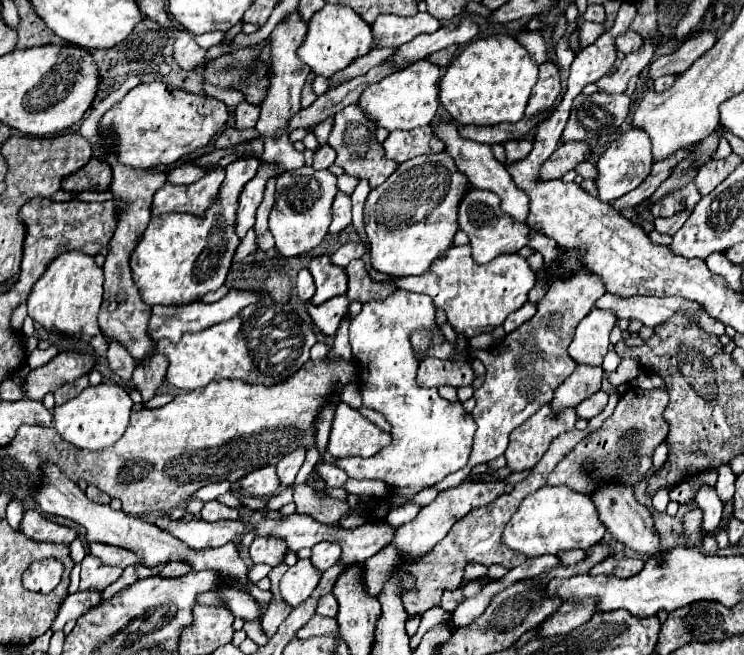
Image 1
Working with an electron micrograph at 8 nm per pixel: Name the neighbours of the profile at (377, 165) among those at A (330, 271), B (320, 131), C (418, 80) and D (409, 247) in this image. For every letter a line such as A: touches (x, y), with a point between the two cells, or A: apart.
A: apart
B: touches (331, 129)
C: touches (366, 115)
D: touches (386, 178)

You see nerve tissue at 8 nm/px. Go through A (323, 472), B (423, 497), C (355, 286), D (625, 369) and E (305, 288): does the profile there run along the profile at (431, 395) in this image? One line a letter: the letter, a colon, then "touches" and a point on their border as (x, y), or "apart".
A: touches (343, 470)
B: touches (420, 491)
C: touches (381, 299)
D: apart
E: apart

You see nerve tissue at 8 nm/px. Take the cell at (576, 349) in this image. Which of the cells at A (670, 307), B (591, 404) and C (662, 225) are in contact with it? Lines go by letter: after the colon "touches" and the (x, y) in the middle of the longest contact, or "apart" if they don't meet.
A: touches (607, 309)
B: apart
C: apart

